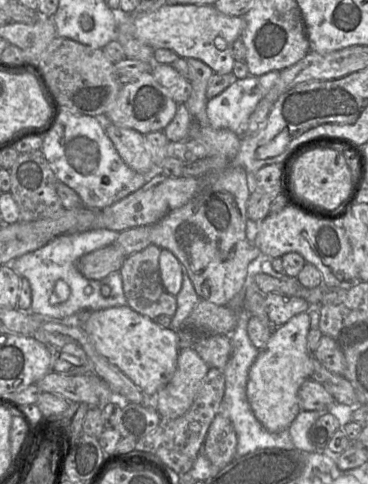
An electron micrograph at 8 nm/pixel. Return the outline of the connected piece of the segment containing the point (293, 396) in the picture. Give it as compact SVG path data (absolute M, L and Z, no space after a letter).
M308 312L297 314L282 326L273 328L270 339L264 348L258 349L259 353L249 369L247 399L255 417L269 432L288 429L301 411L298 391L313 372L312 353L307 347L309 330Z

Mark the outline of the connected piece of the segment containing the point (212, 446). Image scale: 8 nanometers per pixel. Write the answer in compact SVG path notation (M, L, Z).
M217 413L211 422L203 446L202 454L218 468L224 468L236 454L237 436L231 421Z

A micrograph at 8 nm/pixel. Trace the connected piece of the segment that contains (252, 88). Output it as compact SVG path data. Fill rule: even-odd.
M270 71L261 76L236 79L222 93L208 100L206 112L210 125L216 129L231 130L239 137L244 136L251 114L279 76L279 71Z

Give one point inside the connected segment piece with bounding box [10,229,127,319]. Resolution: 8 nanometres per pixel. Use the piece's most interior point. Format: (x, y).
(58, 289)

